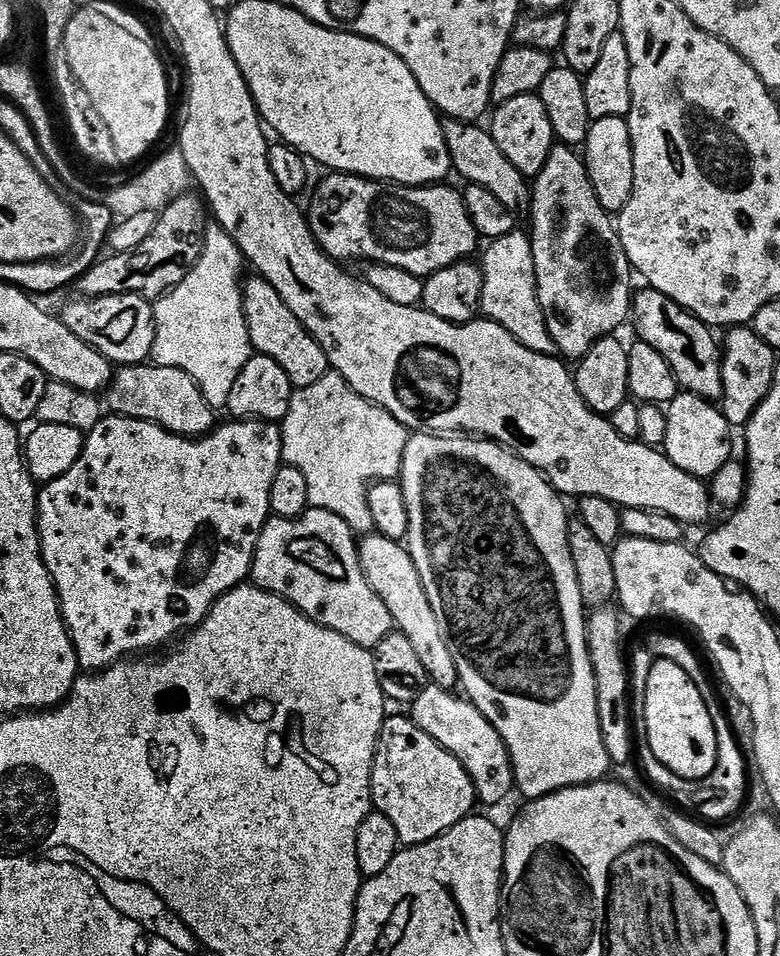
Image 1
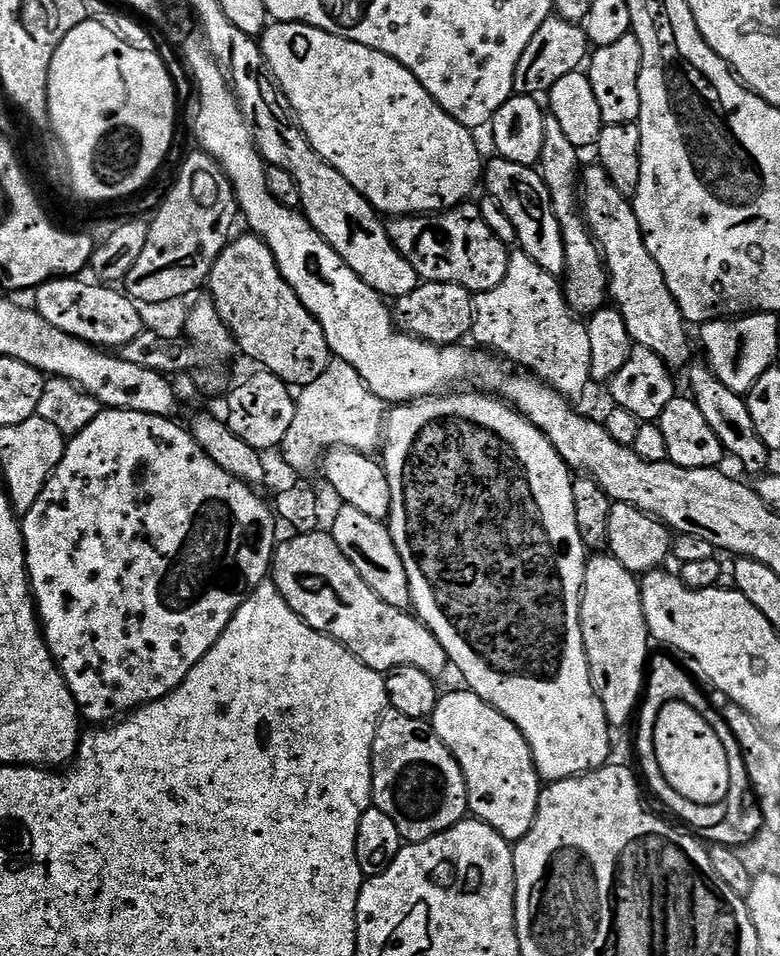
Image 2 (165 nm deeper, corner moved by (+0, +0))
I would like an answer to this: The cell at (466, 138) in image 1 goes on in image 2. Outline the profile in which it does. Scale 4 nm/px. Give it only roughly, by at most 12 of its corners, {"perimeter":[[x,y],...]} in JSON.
{"perimeter":[[493,158],[482,184],[519,251],[563,277],[566,246],[539,171]]}

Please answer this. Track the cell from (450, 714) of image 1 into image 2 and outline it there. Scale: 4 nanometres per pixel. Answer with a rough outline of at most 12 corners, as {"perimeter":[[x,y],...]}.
{"perimeter":[[471,690],[430,723],[466,778],[468,811],[509,842],[542,781],[526,738]]}

